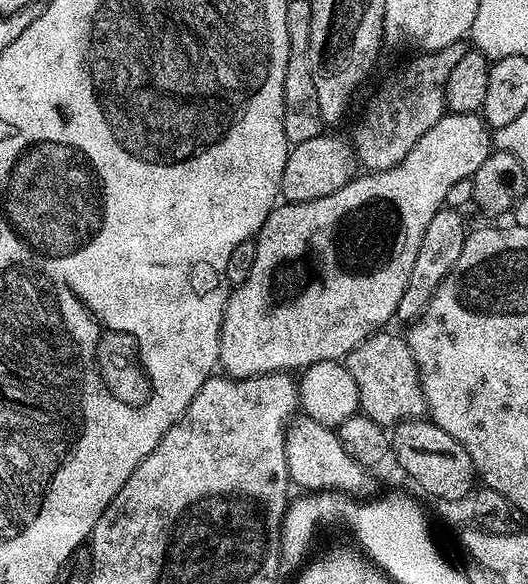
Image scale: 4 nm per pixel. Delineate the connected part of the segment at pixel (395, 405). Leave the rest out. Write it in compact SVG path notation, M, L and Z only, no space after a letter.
M380 329L374 335L370 335L357 349L347 354L345 365L357 381L359 390L359 411L362 414L373 417L382 427L390 428L392 425L422 416L425 411L423 402L423 386L419 383L419 367L413 361L413 353L409 349L406 338L402 334L390 335L390 330Z

